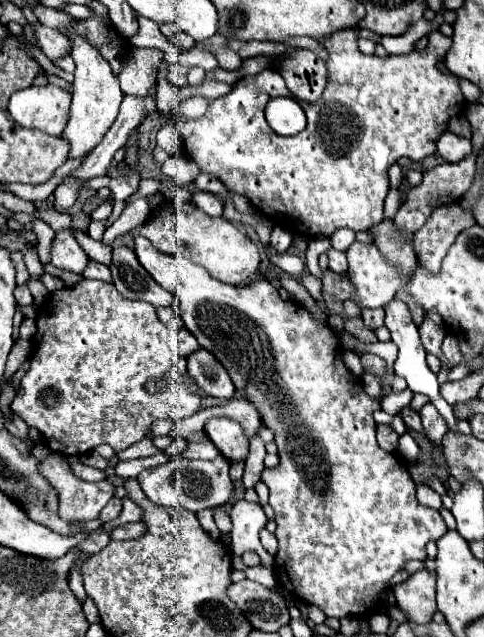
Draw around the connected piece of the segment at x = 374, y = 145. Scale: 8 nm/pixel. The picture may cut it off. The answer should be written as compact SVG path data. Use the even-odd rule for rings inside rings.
M347 29L347 31L337 31L333 33L331 37L327 39L321 39L321 45L327 49L329 53L329 59L327 59L327 87L321 95L321 99L317 99L315 103L305 103L301 101L301 107L307 115L307 127L293 135L293 137L283 137L283 135L277 135L269 123L265 121L265 105L269 99L273 97L293 97L291 91L287 89L283 77L275 71L275 69L265 69L261 71L259 75L247 75L243 79L239 79L233 89L223 95L223 97L217 97L209 103L209 109L207 113L201 117L201 119L195 119L195 121L185 121L179 125L181 129L181 135L183 135L183 141L185 141L185 147L187 147L187 153L191 155L191 159L199 165L201 171L205 173L211 173L215 175L231 193L237 193L237 195L243 195L251 201L251 205L255 209L259 209L263 215L267 215L271 221L279 223L281 227L293 231L293 233L299 233L299 235L325 235L329 237L335 229L341 229L341 227L349 227L353 231L367 231L369 227L377 225L383 221L383 201L387 197L387 191L389 191L389 179L387 179L387 169L399 159L399 157L409 157L409 159L425 159L427 155L433 155L435 153L435 141L439 139L439 135L447 129L447 123L451 117L457 117L463 113L463 107L465 107L465 99L463 99L463 93L459 89L459 83L455 77L445 77L439 69L437 69L437 63L445 57L445 53L449 51L451 47L451 39L445 37L441 31L431 31L429 33L429 43L423 51L411 51L407 55L389 55L389 57L375 57L375 55L363 55L359 49L357 49L357 31L355 29Z

